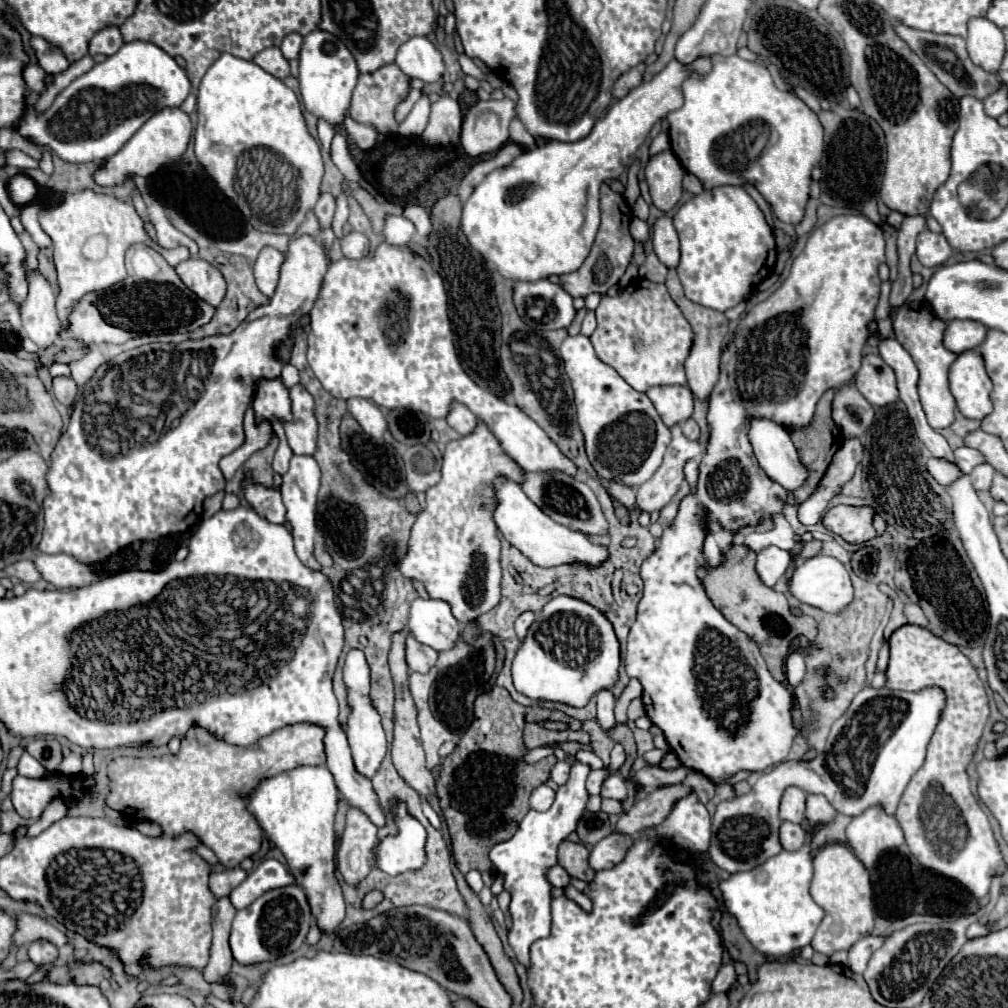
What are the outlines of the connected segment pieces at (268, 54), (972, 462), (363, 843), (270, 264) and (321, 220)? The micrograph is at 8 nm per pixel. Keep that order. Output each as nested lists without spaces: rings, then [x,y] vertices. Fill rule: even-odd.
[[[268,47],[268,49],[260,51],[260,53],[254,57],[254,63],[256,63],[256,65],[262,65],[262,69],[266,69],[268,73],[274,73],[274,77],[278,77],[278,79],[282,79],[282,81],[290,75],[288,59],[282,55],[280,47]]]
[[[970,447],[956,449],[954,457],[956,457],[956,465],[962,469],[962,473],[970,473],[976,465],[986,463],[986,459],[982,457],[982,453],[978,453],[976,449],[970,449]]]
[[[350,807],[346,813],[346,827],[338,845],[338,871],[342,879],[358,887],[358,883],[370,873],[370,849],[374,849],[374,841],[378,827],[356,807]]]
[[[264,247],[254,263],[254,277],[256,277],[256,285],[258,289],[272,297],[278,285],[278,265],[282,263],[282,253],[274,247]]]
[[[322,193],[318,203],[314,205],[314,215],[318,219],[318,225],[320,229],[328,229],[330,223],[332,223],[332,217],[334,217],[334,207],[336,207],[336,199],[330,195],[330,193]]]

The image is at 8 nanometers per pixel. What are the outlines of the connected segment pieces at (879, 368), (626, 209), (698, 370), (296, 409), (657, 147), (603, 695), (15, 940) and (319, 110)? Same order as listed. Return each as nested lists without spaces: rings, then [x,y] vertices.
[[[878,355],[862,357],[860,371],[854,377],[854,385],[874,407],[884,407],[898,401],[894,371]]]
[[[602,185],[600,187],[600,211],[602,211],[602,223],[600,223],[594,245],[592,245],[588,257],[584,259],[582,267],[572,273],[560,275],[560,283],[562,283],[564,291],[570,293],[572,297],[586,297],[590,293],[604,295],[610,287],[614,287],[620,281],[620,277],[624,275],[624,271],[632,259],[634,239],[628,231],[628,225],[632,219],[630,205],[626,203],[626,199],[622,195],[614,193],[608,185]]]
[[[668,269],[668,275],[666,275],[666,287],[668,287],[668,293],[672,295],[674,303],[682,309],[684,317],[688,319],[692,331],[694,331],[694,341],[692,341],[692,349],[690,349],[690,355],[686,359],[686,377],[688,377],[688,387],[692,389],[694,397],[698,399],[704,399],[712,393],[716,381],[718,381],[718,365],[720,365],[720,355],[722,355],[722,341],[728,333],[728,319],[724,317],[724,313],[720,311],[712,311],[708,307],[702,307],[698,303],[692,303],[690,299],[684,297],[684,291],[682,291],[682,285],[680,285],[680,279],[676,275],[676,269]]]
[[[302,385],[290,389],[292,401],[292,421],[284,421],[284,433],[290,449],[296,455],[314,455],[318,423],[314,417],[314,399]]]
[[[660,131],[660,133],[654,137],[652,145],[650,145],[650,155],[656,155],[656,153],[660,153],[660,151],[666,151],[666,149],[670,149],[668,135],[666,135],[664,131]]]
[[[602,689],[598,691],[596,695],[596,701],[598,701],[598,723],[602,725],[602,729],[612,729],[616,725],[614,721],[614,695],[610,689]]]
[[[16,913],[14,917],[16,917],[16,931],[12,935],[12,951],[16,951],[22,945],[30,945],[30,941],[36,941],[38,937],[54,941],[56,947],[62,947],[72,941],[66,933],[62,933],[60,929],[56,929],[38,915]]]
[[[312,31],[304,37],[302,49],[300,49],[300,93],[304,107],[316,115],[318,119],[328,121],[332,127],[338,127],[344,123],[346,113],[350,109],[350,97],[358,81],[358,67],[352,57],[352,53],[342,45],[338,37],[326,31]]]

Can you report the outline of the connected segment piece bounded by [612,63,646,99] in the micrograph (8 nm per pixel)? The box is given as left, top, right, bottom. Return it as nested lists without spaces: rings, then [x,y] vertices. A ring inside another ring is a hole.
[[[640,63],[640,65],[636,65],[634,69],[630,69],[630,71],[626,71],[624,75],[620,75],[620,77],[618,77],[618,81],[614,83],[614,91],[612,91],[614,99],[622,99],[630,89],[638,87],[638,85],[642,83],[644,69],[646,69],[646,65],[644,65],[644,63]]]

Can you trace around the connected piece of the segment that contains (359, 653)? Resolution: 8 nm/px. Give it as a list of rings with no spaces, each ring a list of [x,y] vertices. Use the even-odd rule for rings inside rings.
[[[350,649],[344,663],[344,683],[348,693],[350,717],[348,717],[348,741],[352,747],[352,757],[358,773],[372,779],[378,771],[384,755],[386,755],[386,735],[380,723],[380,715],[370,699],[370,667],[366,663],[366,655],[362,649]]]

